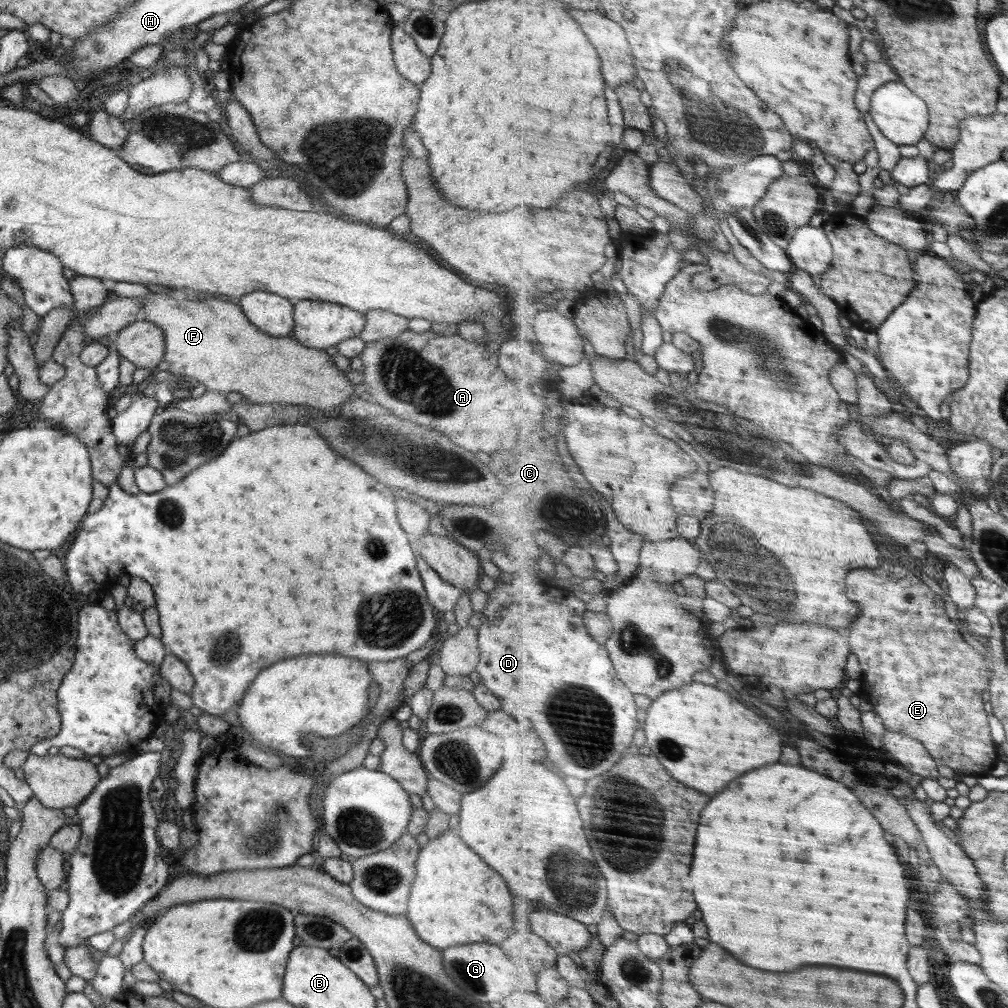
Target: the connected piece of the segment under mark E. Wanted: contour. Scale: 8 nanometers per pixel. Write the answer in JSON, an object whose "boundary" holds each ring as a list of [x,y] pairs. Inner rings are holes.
{"boundary":[[[893,552],[884,554],[884,566],[875,569],[861,568],[852,571],[852,574],[848,576],[848,594],[852,594],[852,600],[854,600],[854,602],[860,602],[860,604],[864,602],[864,604],[868,604],[868,606],[872,604],[872,612],[870,612],[872,618],[870,618],[870,620],[860,618],[860,620],[856,620],[856,622],[850,626],[850,630],[852,630],[852,648],[854,648],[854,654],[862,660],[862,666],[868,668],[868,682],[870,682],[870,686],[872,686],[872,690],[866,688],[869,690],[869,700],[873,704],[874,710],[882,716],[882,720],[887,728],[892,730],[892,732],[898,732],[904,735],[908,734],[911,738],[916,738],[924,742],[924,745],[928,748],[928,751],[934,755],[939,765],[952,768],[956,774],[961,777],[965,775],[983,776],[992,774],[999,765],[1001,756],[999,755],[998,744],[992,736],[992,728],[990,728],[990,720],[988,720],[988,712],[986,712],[986,702],[982,700],[984,690],[990,686],[990,674],[988,674],[988,666],[986,666],[986,660],[984,660],[986,656],[980,654],[976,648],[972,648],[972,646],[964,640],[960,628],[958,628],[956,622],[950,618],[950,614],[946,612],[944,597],[940,594],[936,594],[928,584],[924,583],[924,579],[920,578],[914,571],[910,572],[910,569],[906,570],[906,568],[900,564],[898,556],[893,554]]]}

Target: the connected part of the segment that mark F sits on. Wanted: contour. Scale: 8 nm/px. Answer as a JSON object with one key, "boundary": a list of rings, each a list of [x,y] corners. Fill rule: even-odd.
{"boundary":[[[151,292],[146,297],[142,298],[142,303],[140,303],[140,310],[145,316],[145,321],[154,324],[162,333],[164,333],[164,358],[166,362],[170,363],[170,371],[172,374],[176,374],[181,376],[182,379],[187,380],[188,382],[197,383],[204,386],[205,389],[220,392],[224,394],[229,394],[232,392],[236,392],[239,395],[242,395],[248,401],[254,404],[270,404],[270,403],[288,403],[291,405],[308,405],[314,408],[318,408],[320,410],[334,410],[334,415],[336,415],[336,411],[340,409],[340,405],[344,403],[344,401],[348,401],[349,398],[356,396],[354,393],[354,386],[350,383],[347,377],[345,377],[344,373],[336,366],[334,366],[334,362],[328,353],[325,350],[308,348],[297,342],[296,339],[292,339],[289,337],[275,337],[269,334],[260,331],[254,324],[251,324],[246,318],[243,310],[240,308],[240,305],[236,305],[232,303],[227,298],[219,297],[219,296],[201,296],[198,298],[190,298],[185,294],[178,294],[176,296],[167,296],[166,294],[158,294],[158,292]]]}

